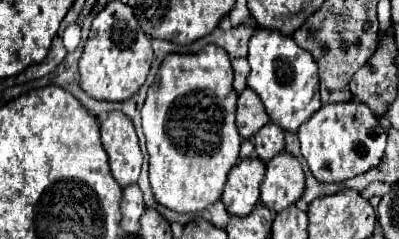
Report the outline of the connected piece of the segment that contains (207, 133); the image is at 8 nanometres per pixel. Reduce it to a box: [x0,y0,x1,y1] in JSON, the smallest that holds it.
[142,46,240,214]

